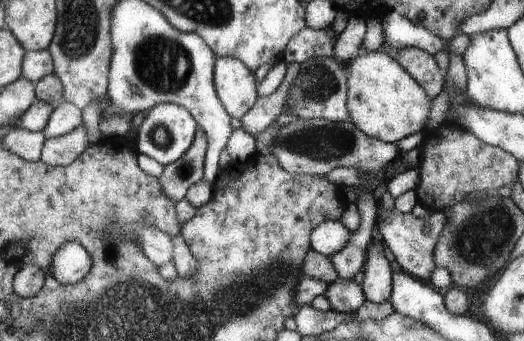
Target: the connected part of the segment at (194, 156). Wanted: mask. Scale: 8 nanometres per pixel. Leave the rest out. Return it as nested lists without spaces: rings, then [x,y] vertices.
[[[198,126],[196,139],[188,151],[178,161],[167,165],[158,178],[164,197],[172,203],[178,203],[186,197],[187,191],[203,178],[203,165],[207,152],[207,135]]]

